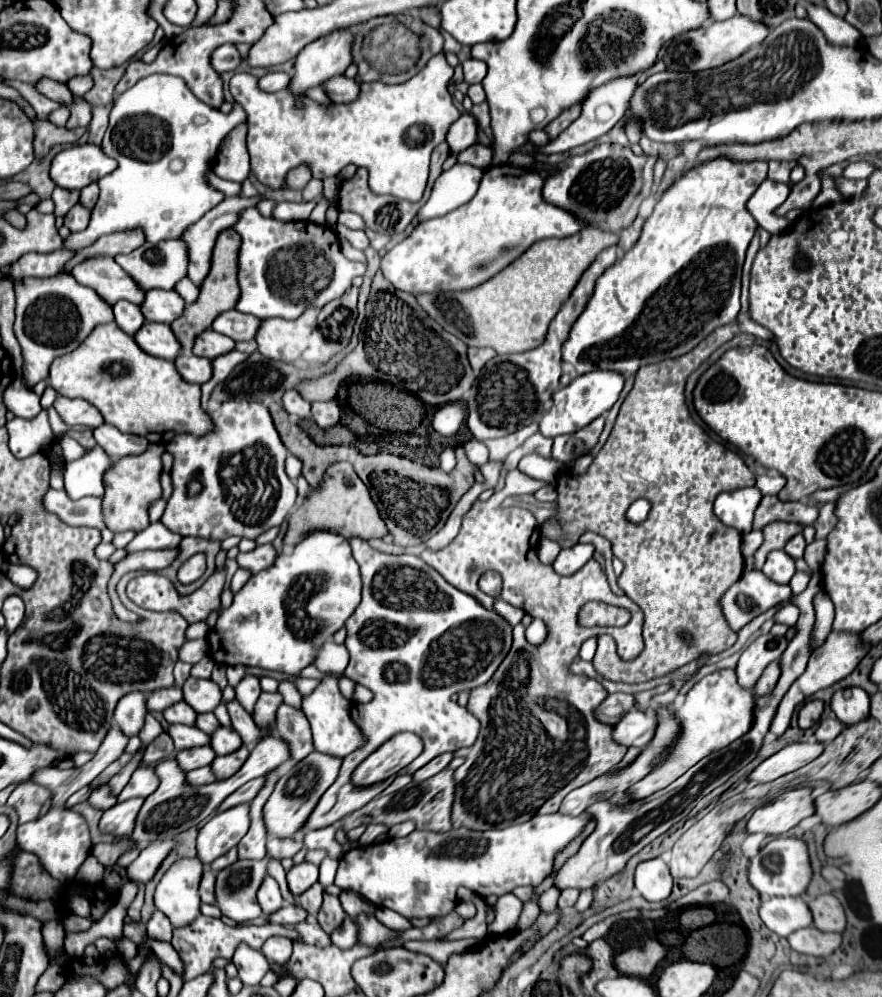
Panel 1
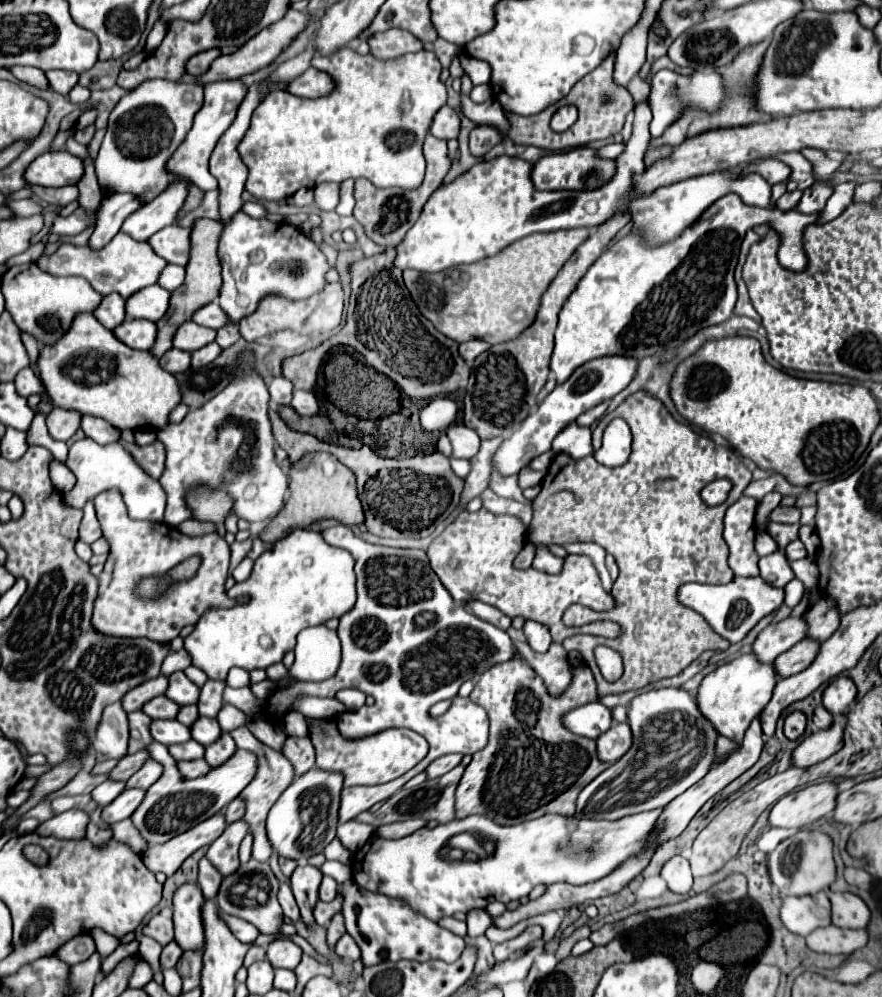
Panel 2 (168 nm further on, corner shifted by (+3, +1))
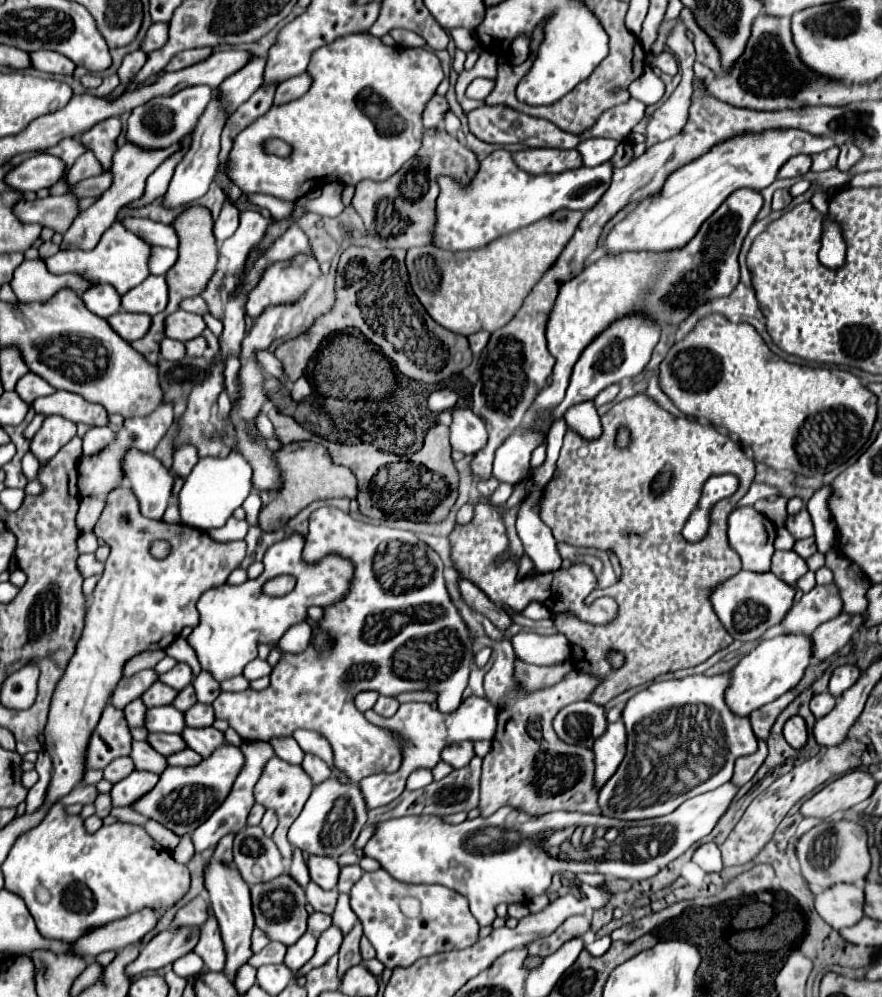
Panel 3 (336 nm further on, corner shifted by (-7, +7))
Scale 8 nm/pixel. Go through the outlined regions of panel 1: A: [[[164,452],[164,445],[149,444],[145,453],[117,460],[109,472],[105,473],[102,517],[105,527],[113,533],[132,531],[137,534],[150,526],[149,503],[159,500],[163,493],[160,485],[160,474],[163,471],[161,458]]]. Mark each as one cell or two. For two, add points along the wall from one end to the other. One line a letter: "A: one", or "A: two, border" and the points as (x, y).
A: one

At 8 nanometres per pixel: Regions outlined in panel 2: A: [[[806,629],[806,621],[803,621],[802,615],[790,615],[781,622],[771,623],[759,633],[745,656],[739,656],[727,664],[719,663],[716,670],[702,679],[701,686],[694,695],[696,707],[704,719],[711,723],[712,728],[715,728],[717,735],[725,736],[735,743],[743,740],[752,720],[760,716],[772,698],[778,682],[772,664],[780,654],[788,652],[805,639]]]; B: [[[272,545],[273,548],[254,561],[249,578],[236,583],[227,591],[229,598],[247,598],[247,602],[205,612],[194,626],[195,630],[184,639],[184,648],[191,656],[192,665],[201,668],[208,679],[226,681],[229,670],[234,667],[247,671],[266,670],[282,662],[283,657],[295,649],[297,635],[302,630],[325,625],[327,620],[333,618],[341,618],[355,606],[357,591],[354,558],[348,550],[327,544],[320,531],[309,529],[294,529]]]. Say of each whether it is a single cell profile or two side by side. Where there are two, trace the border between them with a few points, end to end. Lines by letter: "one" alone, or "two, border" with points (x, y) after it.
A: two, border (750, 650), (762, 663), (771, 664)
B: one

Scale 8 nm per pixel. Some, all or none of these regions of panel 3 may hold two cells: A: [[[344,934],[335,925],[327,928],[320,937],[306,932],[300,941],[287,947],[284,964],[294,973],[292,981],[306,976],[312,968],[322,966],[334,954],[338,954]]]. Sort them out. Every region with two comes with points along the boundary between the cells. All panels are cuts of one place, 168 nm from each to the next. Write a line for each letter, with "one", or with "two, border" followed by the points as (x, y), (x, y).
A: two, border (318, 937), (314, 953), (294, 973)

